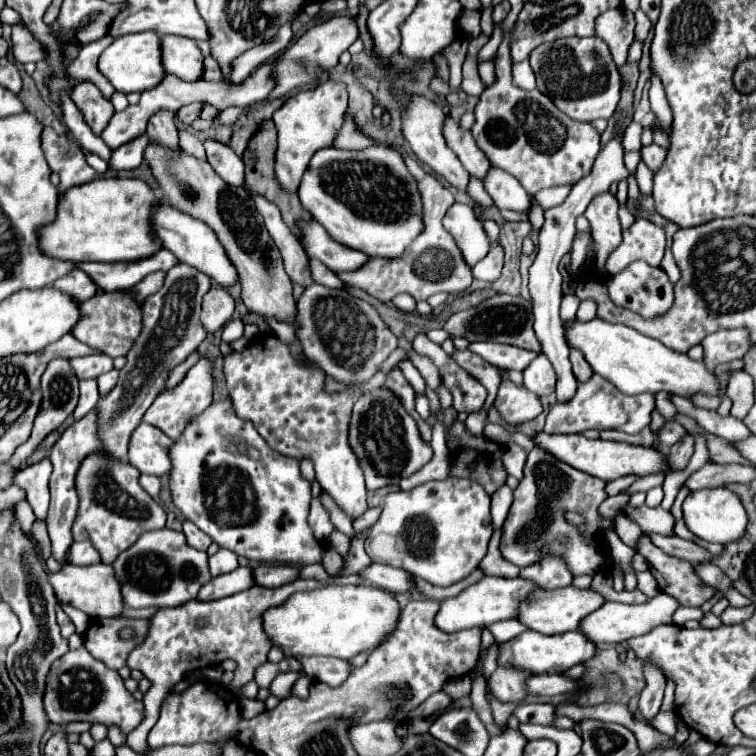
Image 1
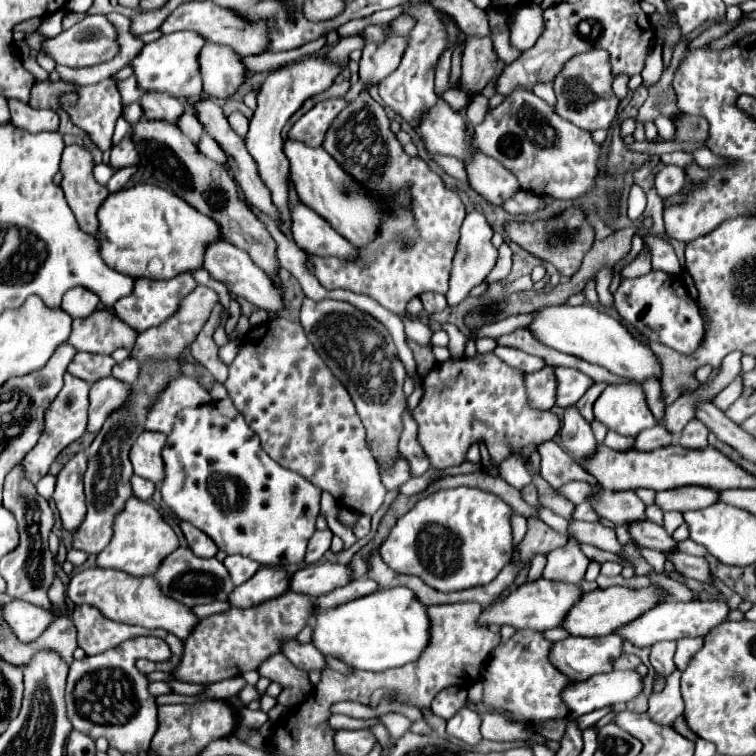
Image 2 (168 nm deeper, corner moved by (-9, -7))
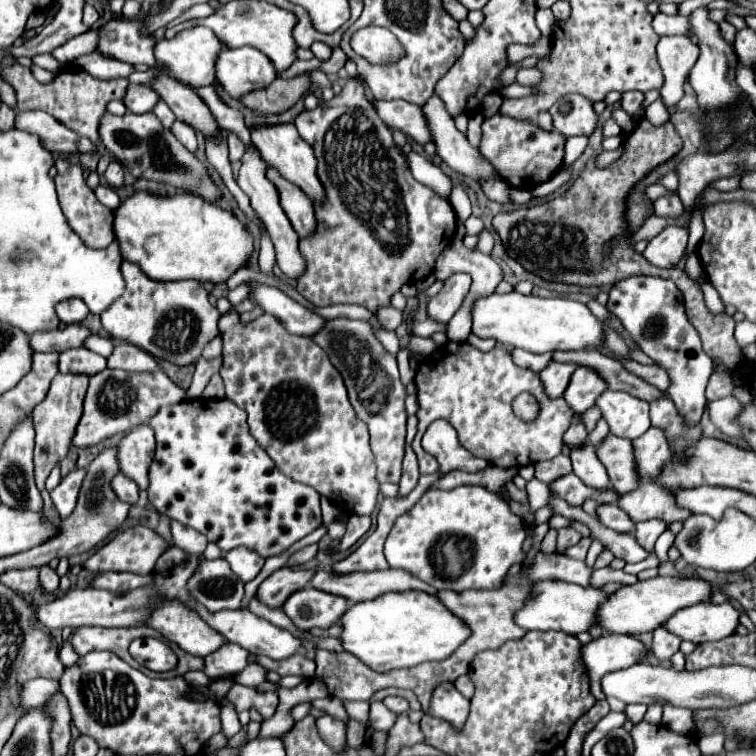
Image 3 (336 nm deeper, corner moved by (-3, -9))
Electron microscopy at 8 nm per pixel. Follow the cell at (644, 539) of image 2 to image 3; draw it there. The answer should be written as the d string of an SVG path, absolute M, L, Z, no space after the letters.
M598 506L598 518L604 526L620 532L620 534L634 534L636 524L628 518L628 514L618 506Z

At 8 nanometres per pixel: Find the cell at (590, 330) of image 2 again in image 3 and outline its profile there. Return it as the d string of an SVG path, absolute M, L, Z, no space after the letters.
M516 290L508 294L490 294L474 304L472 318L472 334L480 338L496 338L496 342L502 342L510 348L522 348L528 352L600 352L600 348L604 346L604 324L588 310L586 304L570 298L524 296Z

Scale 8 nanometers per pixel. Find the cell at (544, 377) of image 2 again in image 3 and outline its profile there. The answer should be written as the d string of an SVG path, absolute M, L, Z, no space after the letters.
M550 362L542 372L538 372L544 392L548 398L560 398L562 390L566 388L566 382L570 380L570 374L576 370L576 366L566 366L560 362Z

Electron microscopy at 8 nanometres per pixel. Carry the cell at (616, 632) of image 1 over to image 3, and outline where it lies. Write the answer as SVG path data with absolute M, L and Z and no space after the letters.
M700 602L696 606L682 608L674 612L662 628L670 634L676 634L682 640L694 644L714 642L730 636L738 626L740 612L732 604L708 604Z

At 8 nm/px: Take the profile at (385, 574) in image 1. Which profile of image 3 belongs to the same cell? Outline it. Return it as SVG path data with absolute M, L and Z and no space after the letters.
M306 586L294 592L282 606L286 616L302 630L314 626L328 630L348 608L348 600L336 594L326 594Z

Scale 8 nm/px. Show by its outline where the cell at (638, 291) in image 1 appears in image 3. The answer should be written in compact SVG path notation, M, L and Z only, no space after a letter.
M630 276L610 288L606 308L622 320L624 328L642 348L642 352L656 360L670 374L672 384L668 388L668 396L674 400L678 414L684 418L684 424L688 428L698 426L706 404L704 390L712 374L712 358L702 350L700 336L686 318L684 298L678 286L664 278Z

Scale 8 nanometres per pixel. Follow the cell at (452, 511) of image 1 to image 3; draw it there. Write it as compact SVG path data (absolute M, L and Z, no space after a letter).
M458 486L454 490L428 490L412 510L402 514L384 542L384 556L390 568L406 570L436 590L494 590L502 586L508 568L524 560L524 538L520 516L516 516L496 492L482 486Z

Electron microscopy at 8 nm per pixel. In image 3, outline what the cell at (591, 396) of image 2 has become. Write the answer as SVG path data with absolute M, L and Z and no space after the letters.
M574 414L572 424L570 424L570 428L566 430L566 434L564 434L564 442L566 442L568 446L580 446L582 442L586 442L586 438L588 438L588 434L586 434L584 422L582 422L582 418L580 418L578 414Z

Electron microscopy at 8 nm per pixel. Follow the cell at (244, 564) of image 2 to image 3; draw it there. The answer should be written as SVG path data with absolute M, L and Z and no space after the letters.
M234 548L230 552L226 552L224 560L230 564L230 570L242 580L242 582L250 582L258 576L264 558L260 558L258 554L254 554L254 550L248 548Z

